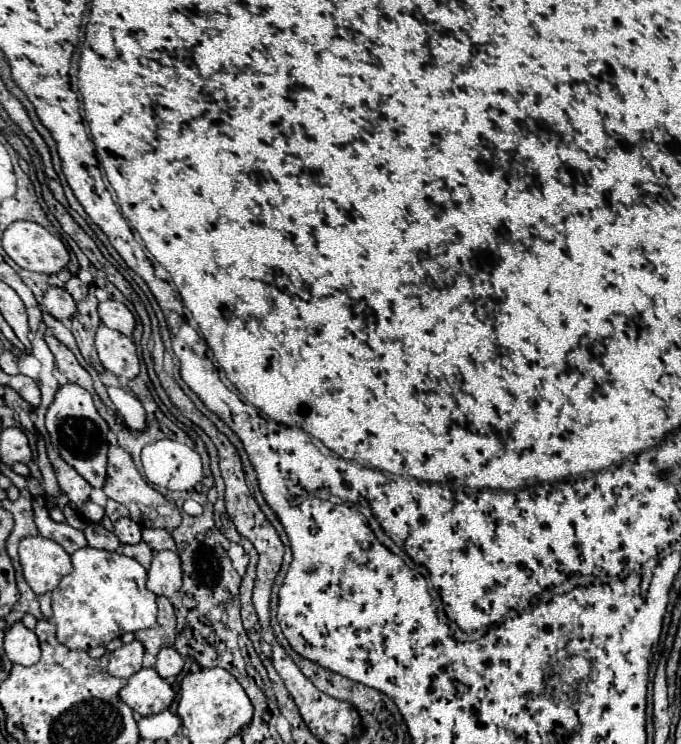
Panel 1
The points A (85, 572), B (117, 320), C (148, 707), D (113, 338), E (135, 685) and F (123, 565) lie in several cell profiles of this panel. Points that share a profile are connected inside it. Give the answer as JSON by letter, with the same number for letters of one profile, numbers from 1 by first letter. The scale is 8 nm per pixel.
{"A":1,"B":2,"C":3,"D":4,"E":3,"F":1}

